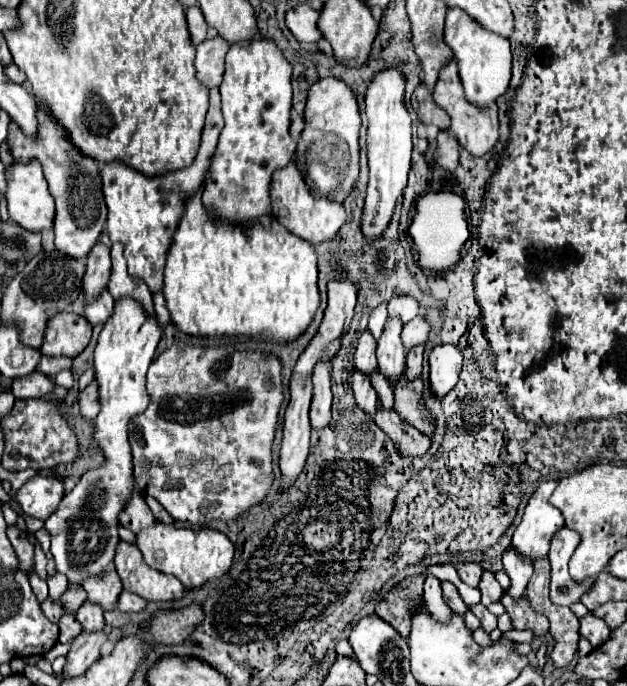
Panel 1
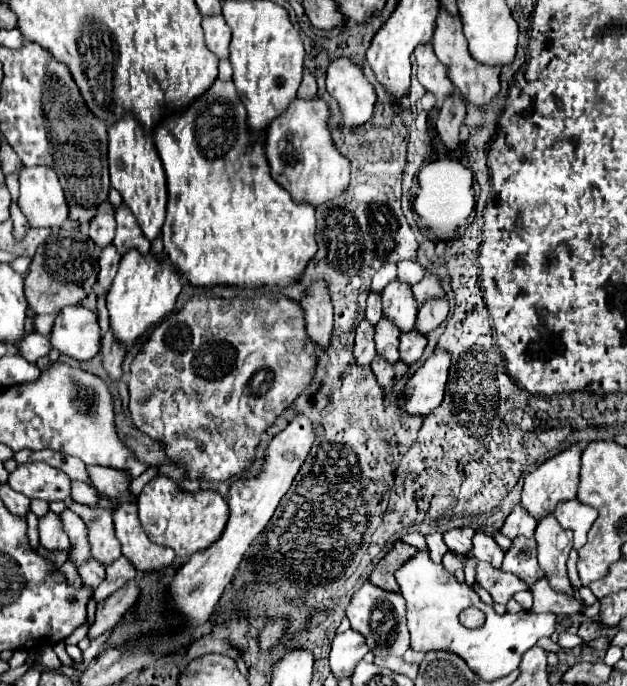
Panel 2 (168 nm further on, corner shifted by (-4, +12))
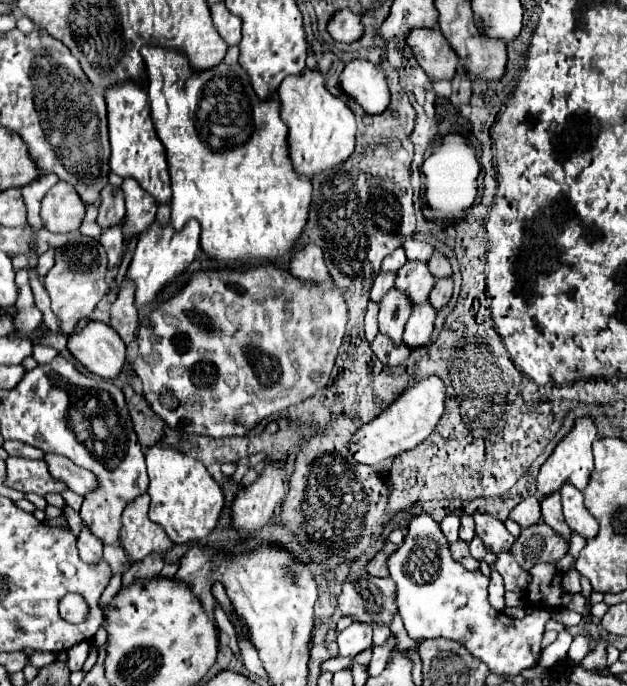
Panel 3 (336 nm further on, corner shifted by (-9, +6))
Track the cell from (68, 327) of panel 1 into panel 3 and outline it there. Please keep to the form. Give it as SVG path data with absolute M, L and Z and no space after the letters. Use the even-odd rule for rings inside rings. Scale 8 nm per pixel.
M91 320L83 330L77 330L67 336L67 350L93 374L99 374L103 378L115 378L121 372L121 366L125 362L125 346L119 334L111 330L111 326Z

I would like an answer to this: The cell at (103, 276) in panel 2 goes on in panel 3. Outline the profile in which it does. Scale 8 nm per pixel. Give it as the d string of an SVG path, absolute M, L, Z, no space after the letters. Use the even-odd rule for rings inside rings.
M113 226L113 228L103 230L99 242L101 242L101 246L103 246L105 252L107 252L109 270L117 268L117 266L119 266L119 260L121 260L121 256L123 256L123 234L121 234L119 226Z

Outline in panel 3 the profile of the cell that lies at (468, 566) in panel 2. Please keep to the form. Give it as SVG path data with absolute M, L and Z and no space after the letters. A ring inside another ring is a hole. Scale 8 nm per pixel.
M477 535L469 543L469 548L471 555L478 561L485 561L489 565L496 561L496 555L485 550L482 540Z

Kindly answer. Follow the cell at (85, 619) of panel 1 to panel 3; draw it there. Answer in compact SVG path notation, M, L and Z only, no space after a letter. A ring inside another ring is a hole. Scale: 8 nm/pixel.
M83 528L77 540L77 548L79 548L79 556L83 562L87 564L101 564L103 562L103 544L99 544L99 540L87 530Z

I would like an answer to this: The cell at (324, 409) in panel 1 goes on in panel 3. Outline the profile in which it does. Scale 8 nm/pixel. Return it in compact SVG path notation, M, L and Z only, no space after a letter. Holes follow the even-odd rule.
M305 246L303 250L295 252L289 272L295 278L309 282L313 286L333 280L331 274L327 272L327 266L323 262L323 252L319 250L319 246Z

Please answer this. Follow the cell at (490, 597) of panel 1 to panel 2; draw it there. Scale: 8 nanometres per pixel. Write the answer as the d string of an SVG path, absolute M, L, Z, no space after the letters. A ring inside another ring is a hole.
M476 530L474 534L474 548L472 554L478 560L488 560L492 566L502 566L502 558L504 558L504 550L496 544L496 540L492 536L488 536L482 530Z

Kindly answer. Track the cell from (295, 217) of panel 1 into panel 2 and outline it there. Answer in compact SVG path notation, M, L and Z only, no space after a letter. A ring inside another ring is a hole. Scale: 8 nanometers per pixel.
M294 98L286 112L270 124L266 138L266 156L272 168L272 178L284 186L298 202L306 200L312 206L338 198L350 180L350 160L336 148L330 132L328 102L314 98Z

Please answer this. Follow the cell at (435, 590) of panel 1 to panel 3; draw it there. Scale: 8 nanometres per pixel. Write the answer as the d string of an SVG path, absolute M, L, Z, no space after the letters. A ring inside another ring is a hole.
M449 514L449 516L445 516L445 518L441 520L441 532L445 534L445 538L447 538L449 544L453 544L453 542L459 540L457 530L459 530L459 516Z

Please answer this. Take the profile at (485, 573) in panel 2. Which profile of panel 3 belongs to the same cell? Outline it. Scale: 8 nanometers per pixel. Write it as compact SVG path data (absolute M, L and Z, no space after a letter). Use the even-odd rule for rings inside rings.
M511 552L499 554L499 556L497 556L497 562L495 562L495 568L497 568L497 572L499 572L501 578L503 578L505 590L519 592L519 594L525 594L525 592L529 590L531 574L525 572L525 570L515 562L515 558L511 558Z

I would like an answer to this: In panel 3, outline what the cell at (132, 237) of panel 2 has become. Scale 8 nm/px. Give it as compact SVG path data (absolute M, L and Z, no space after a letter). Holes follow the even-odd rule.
M123 180L121 190L127 204L125 224L121 228L123 238L129 242L133 236L141 236L155 222L157 206L155 202L151 202L149 194L143 194L143 190L139 190L139 184L135 180Z

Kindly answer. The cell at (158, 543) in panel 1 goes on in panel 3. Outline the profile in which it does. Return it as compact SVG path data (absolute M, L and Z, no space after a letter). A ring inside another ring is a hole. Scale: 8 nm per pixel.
M151 446L145 458L149 474L147 494L151 496L149 520L159 524L173 544L189 544L203 540L217 526L225 506L225 496L219 484L213 480L213 476L201 462L173 448Z

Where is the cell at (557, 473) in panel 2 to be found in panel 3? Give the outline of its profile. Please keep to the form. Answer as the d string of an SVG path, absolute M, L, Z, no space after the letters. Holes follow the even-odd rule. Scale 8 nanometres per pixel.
M589 418L577 420L575 428L557 444L553 454L547 458L547 462L541 466L537 476L537 496L539 500L551 496L553 492L559 492L563 484L573 484L575 488L583 490L589 484L589 476L593 472L593 442L597 440L597 428Z

